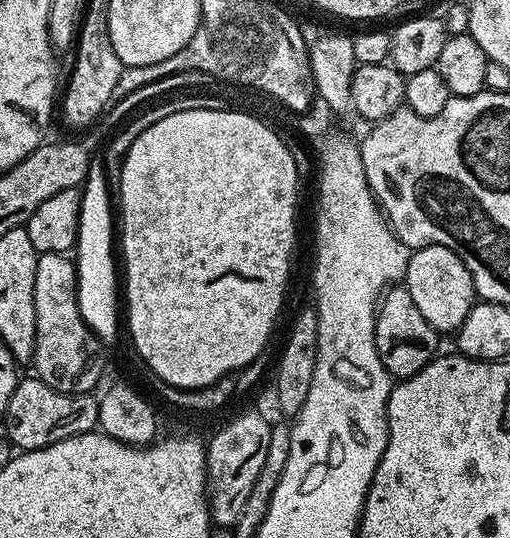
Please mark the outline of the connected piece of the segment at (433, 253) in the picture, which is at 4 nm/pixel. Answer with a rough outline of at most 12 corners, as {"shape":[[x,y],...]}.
{"shape":[[445,246],[411,251],[402,282],[426,324],[459,330],[478,301]]}

